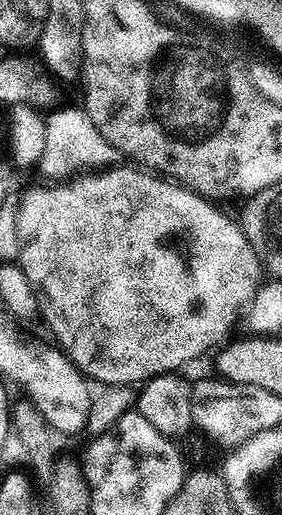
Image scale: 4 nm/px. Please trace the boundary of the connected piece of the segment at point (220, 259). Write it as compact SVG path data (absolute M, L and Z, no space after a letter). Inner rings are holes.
M109 166L91 174L77 175L67 181L68 188L60 188L64 186L40 188L30 193L24 202L22 200L17 209L20 239L18 263L40 301L42 320L48 323L49 330L56 335L55 343L71 358L76 369L83 372L89 381L140 386L155 376L167 372L179 373L183 364L198 359L203 352L211 353L219 349L233 335L232 327L235 326L236 319L239 316L241 319L242 313L261 288L266 269L260 261L260 255L252 249L246 234L240 229L239 223L233 217L231 220L226 213L219 212L212 205L215 203L211 199L201 196L200 193L179 182L161 178L151 171L141 170L136 166L120 167Z

